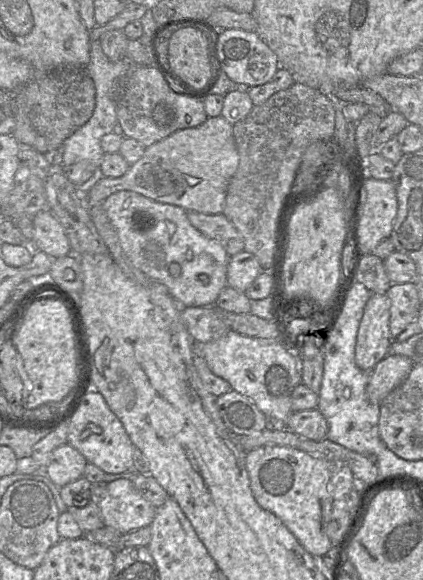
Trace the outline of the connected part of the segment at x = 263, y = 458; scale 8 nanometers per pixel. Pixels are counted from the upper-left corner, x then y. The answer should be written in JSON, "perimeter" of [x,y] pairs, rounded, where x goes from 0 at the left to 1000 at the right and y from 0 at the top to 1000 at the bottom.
{"perimeter":[[[622,769],[584,779],[582,807],[605,866],[622,878],[650,886],[735,957],[768,957],[785,945],[785,934],[771,921],[771,909],[790,869],[790,860],[778,847],[783,819],[775,798],[754,788],[688,771]]]}

